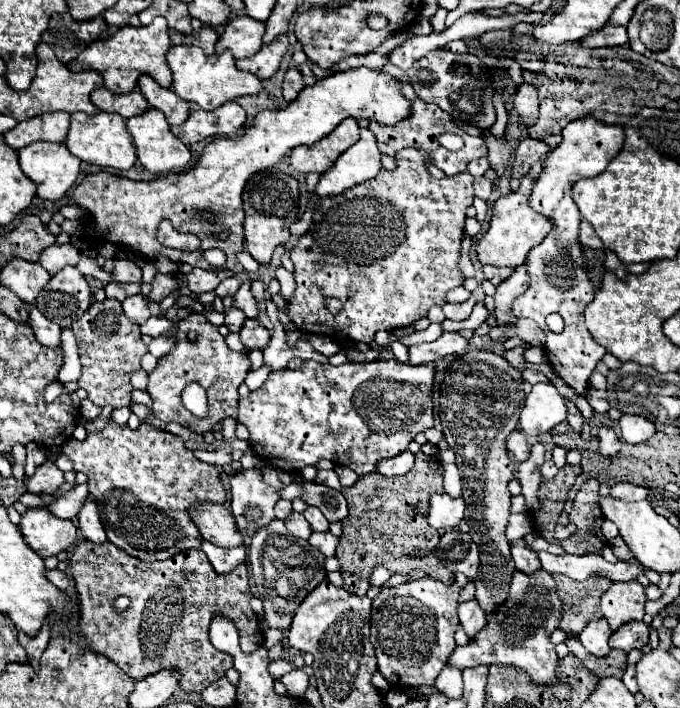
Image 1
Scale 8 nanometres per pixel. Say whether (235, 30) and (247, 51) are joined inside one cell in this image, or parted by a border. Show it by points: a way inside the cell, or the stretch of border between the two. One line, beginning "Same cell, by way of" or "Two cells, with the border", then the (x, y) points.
Same cell, by way of (242, 41)

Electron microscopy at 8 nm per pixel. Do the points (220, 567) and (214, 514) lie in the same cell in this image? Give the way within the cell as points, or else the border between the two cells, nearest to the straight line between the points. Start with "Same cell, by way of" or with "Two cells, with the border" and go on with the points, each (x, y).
Two cells, with the border (203, 540), (210, 541), (210, 543), (216, 544), (218, 547), (223, 548), (232, 548), (243, 544)

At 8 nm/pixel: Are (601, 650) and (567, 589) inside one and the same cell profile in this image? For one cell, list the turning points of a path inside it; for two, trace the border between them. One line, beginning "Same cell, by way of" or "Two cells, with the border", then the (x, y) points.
Two cells, with the border (578, 636), (584, 630), (584, 627), (586, 627), (586, 625), (590, 623), (590, 621), (603, 618)

